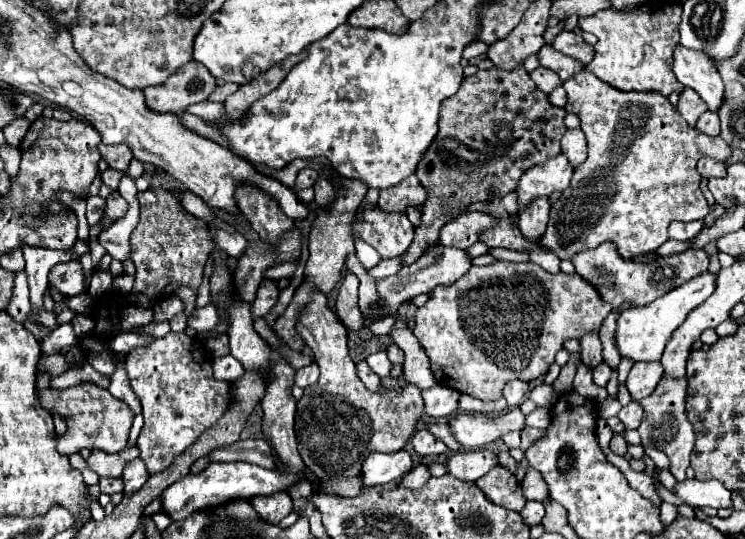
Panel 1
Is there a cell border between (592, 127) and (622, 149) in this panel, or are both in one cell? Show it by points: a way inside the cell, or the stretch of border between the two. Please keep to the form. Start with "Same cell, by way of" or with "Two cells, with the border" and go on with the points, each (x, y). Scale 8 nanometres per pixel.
Same cell, by way of (606, 139)

